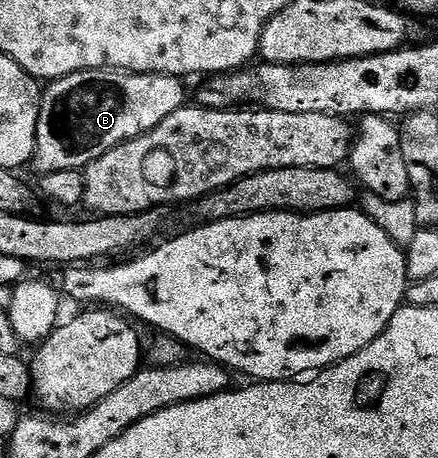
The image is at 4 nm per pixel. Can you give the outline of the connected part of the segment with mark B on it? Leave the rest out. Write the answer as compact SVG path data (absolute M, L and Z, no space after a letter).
M101 67L53 80L44 91L48 101L42 104L42 121L38 125L36 164L42 173L89 168L91 163L95 163L113 147L156 129L164 117L187 106L186 87L182 83L185 82L177 75L165 75L157 71L125 71L119 67Z

